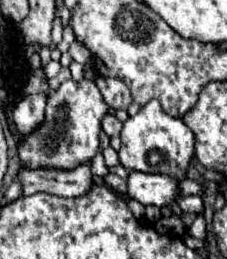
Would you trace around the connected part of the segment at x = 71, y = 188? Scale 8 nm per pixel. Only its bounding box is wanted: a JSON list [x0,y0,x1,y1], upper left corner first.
[17,164,93,196]

